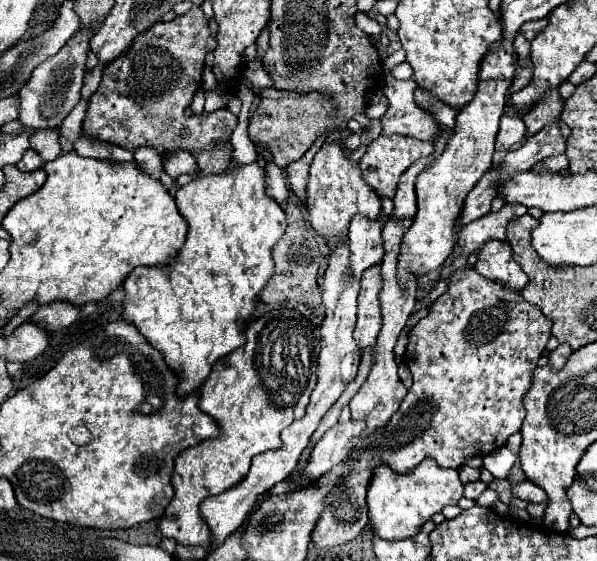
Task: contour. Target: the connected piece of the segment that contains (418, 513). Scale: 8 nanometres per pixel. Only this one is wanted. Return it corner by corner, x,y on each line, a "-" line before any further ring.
424,459
410,473
400,475
392,473
388,465
376,467
368,487
368,509
372,529
382,539
408,539
418,533
420,525
426,523
434,513
440,513
446,505
458,505
462,499
462,481
458,477
458,469
442,469
434,459

